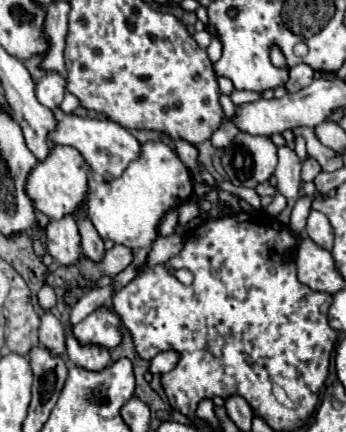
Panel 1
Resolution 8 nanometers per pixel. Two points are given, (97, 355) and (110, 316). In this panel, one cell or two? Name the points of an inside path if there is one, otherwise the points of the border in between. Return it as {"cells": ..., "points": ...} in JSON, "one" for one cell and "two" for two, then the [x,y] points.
{"cells":"two","points":[[73,325],[73,335],[76,336],[76,338],[82,344],[99,344],[100,346],[105,346],[109,349]]}

